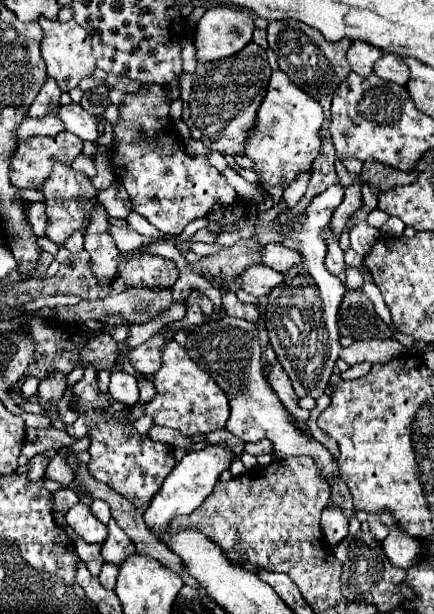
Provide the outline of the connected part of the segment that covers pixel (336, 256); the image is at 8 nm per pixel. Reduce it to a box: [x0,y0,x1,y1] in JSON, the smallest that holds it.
[324,230,346,280]

